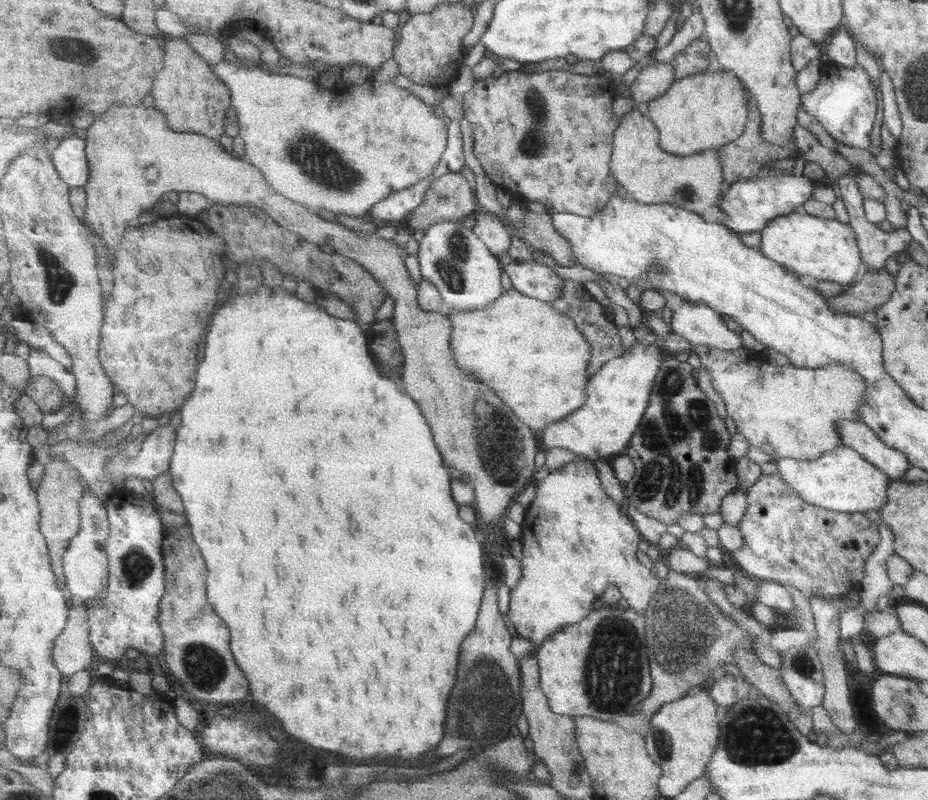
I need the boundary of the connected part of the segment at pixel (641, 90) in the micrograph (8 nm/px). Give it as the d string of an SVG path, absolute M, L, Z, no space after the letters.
M654 62L642 68L630 86L636 102L649 102L665 94L676 82L675 66L671 62Z

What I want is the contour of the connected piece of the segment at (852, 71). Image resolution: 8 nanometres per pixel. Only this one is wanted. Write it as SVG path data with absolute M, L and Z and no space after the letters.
M827 61L821 64L815 87L800 96L801 107L809 116L814 116L825 132L839 145L869 151L869 134L873 130L871 124L877 112L875 91L869 80L869 76L863 72L859 64L855 63L852 68L845 68Z

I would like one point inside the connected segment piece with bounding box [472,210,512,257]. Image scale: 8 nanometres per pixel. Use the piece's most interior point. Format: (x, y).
(489, 227)

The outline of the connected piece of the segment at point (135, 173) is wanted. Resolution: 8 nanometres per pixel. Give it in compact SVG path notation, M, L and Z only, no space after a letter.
M115 104L108 111L95 116L93 124L87 128L86 154L91 168L89 182L84 186L87 195L86 225L91 225L93 233L103 236L111 254L119 249L119 240L124 238L129 226L129 220L139 218L143 213L156 209L158 203L167 192L181 191L198 192L207 196L212 204L250 205L263 209L271 218L275 219L283 228L303 236L307 242L317 245L330 244L337 254L349 256L355 262L363 264L378 284L385 286L389 295L395 300L395 315L393 315L398 340L404 349L404 374L401 380L405 392L420 405L425 418L431 425L434 439L444 457L444 462L456 469L456 474L465 472L469 483L476 492L476 505L483 520L495 526L503 525L506 520L505 511L509 504L515 502L516 496L521 494L523 486L529 485L535 475L535 456L539 452L539 442L531 432L528 424L523 424L513 410L495 394L495 390L475 375L467 373L457 365L455 351L452 347L453 321L446 310L427 311L419 304L419 289L413 282L405 258L407 250L391 239L383 238L376 233L361 233L337 222L323 220L314 210L307 208L297 201L277 192L267 180L264 173L250 163L245 157L233 156L227 152L218 141L209 136L202 136L195 132L176 132L169 127L167 115L161 109L145 106L119 106Z

